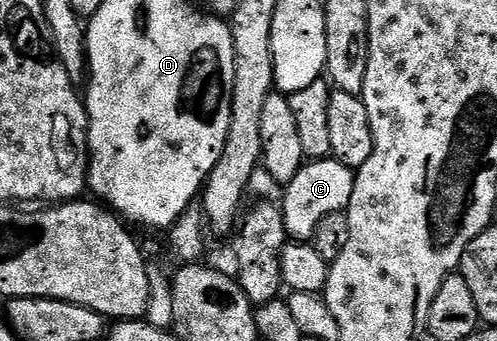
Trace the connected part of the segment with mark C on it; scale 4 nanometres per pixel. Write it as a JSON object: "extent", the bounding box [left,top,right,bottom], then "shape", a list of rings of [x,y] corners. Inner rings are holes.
{"extent":[280,158,355,242],"shape":[[[333,158],[303,163],[296,178],[285,185],[280,196],[287,237],[294,242],[313,241],[316,226],[320,226],[320,222],[328,218],[328,214],[345,212],[350,206],[355,175],[355,169],[344,166]]]}

